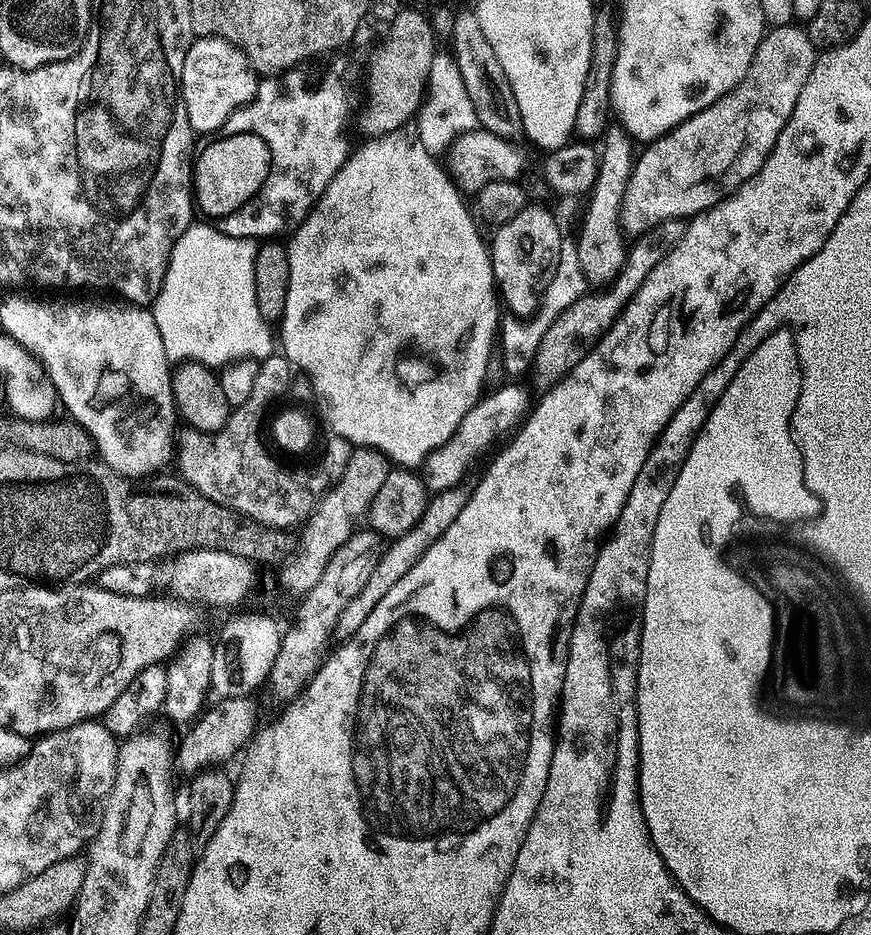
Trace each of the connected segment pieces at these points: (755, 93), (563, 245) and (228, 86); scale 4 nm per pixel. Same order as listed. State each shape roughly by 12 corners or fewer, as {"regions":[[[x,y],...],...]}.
{"regions":[[[769,27],[724,96],[635,157],[620,229],[646,234],[766,162],[818,49]],[[575,239],[560,241],[554,278],[531,315],[508,314],[498,358],[531,373],[538,342],[590,285]],[[193,39],[180,97],[193,133],[211,134],[256,96],[241,48]]]}

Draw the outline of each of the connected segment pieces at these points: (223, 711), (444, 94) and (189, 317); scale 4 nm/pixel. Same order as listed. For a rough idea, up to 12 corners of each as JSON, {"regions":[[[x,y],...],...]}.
{"regions":[[[251,695],[205,707],[174,752],[194,774],[223,765],[258,728]],[[451,53],[431,60],[414,127],[441,155],[477,127]],[[181,234],[150,305],[169,361],[273,355],[255,239]]]}

